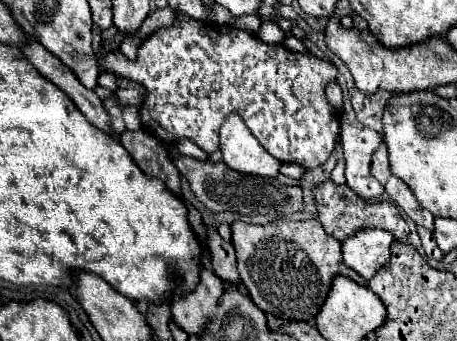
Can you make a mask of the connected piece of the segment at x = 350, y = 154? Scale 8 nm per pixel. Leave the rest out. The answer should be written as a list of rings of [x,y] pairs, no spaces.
[[[342,118],[340,142],[346,158],[346,184],[360,198],[380,198],[384,194],[382,184],[370,174],[372,154],[378,150],[382,140],[384,136],[380,132],[368,128],[354,128]]]

